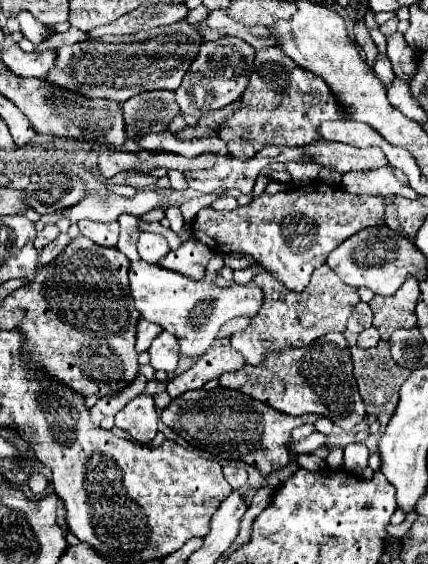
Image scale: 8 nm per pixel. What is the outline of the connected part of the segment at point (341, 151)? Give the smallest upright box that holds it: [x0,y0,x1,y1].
[303,142,387,174]

